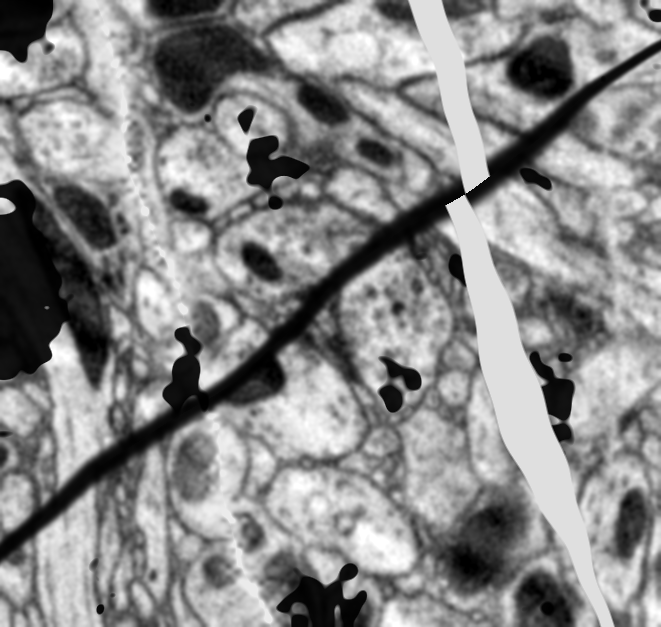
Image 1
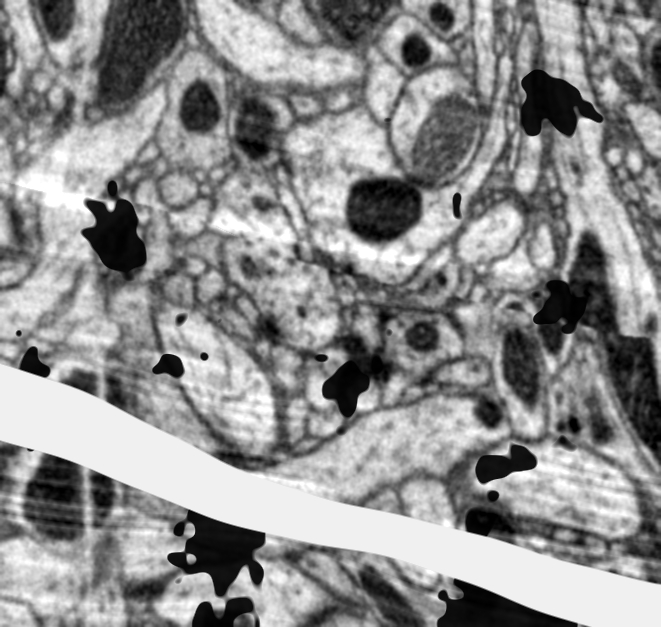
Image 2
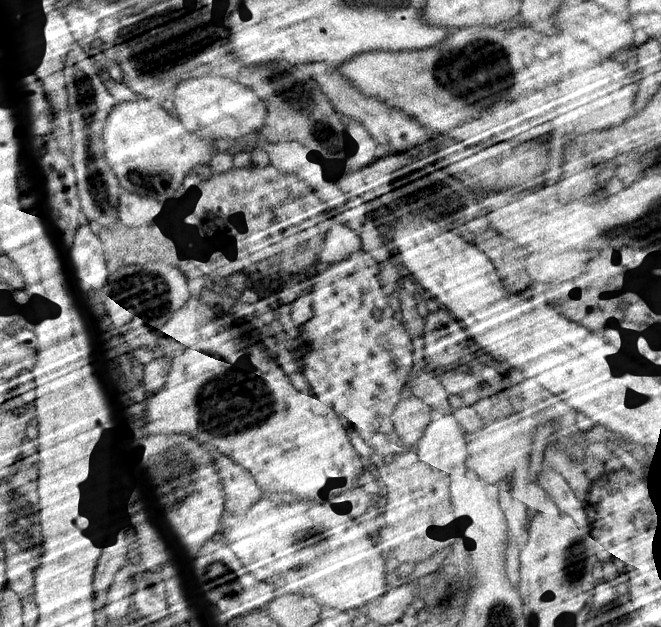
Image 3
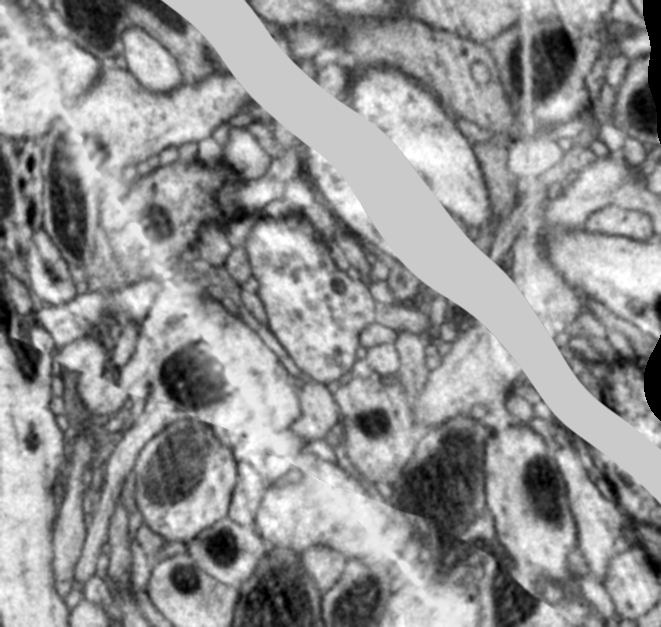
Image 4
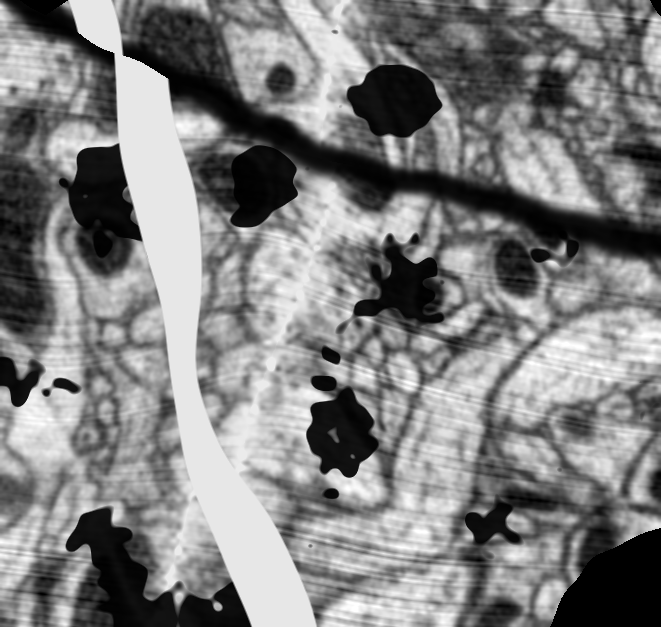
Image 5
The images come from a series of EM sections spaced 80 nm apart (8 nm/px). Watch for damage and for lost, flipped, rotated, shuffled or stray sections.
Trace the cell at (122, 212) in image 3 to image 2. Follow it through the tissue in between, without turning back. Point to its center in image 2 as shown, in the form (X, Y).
(469, 370)

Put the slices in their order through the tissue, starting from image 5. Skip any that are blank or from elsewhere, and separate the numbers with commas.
5, 2, 4, 1, 3

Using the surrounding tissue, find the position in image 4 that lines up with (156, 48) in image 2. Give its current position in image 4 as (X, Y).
(427, 468)

